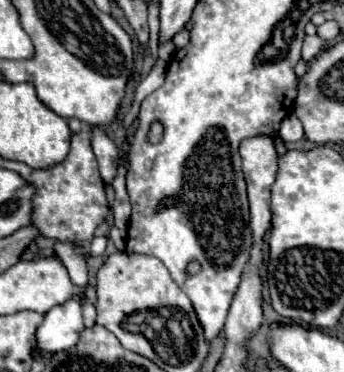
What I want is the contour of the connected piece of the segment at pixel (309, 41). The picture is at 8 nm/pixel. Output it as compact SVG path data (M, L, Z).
M317 35L305 37L305 41L303 41L303 59L305 59L305 61L311 61L313 57L319 55L321 49L325 49L325 45L327 45L327 43L325 43L321 37L317 37Z

